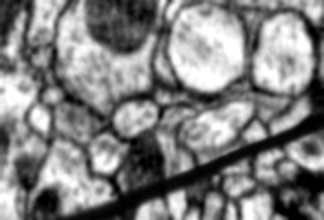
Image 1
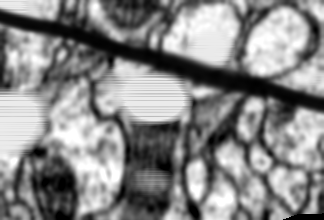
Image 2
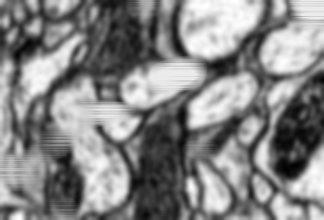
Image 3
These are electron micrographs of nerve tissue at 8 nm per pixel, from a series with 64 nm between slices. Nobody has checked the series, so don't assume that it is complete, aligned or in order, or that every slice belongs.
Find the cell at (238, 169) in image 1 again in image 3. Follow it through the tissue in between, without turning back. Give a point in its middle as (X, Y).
(250, 127)

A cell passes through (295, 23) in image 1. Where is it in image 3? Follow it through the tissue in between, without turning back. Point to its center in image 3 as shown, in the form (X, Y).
(294, 49)

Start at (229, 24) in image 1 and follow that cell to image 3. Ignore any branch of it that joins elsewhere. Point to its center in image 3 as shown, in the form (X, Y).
(210, 20)

